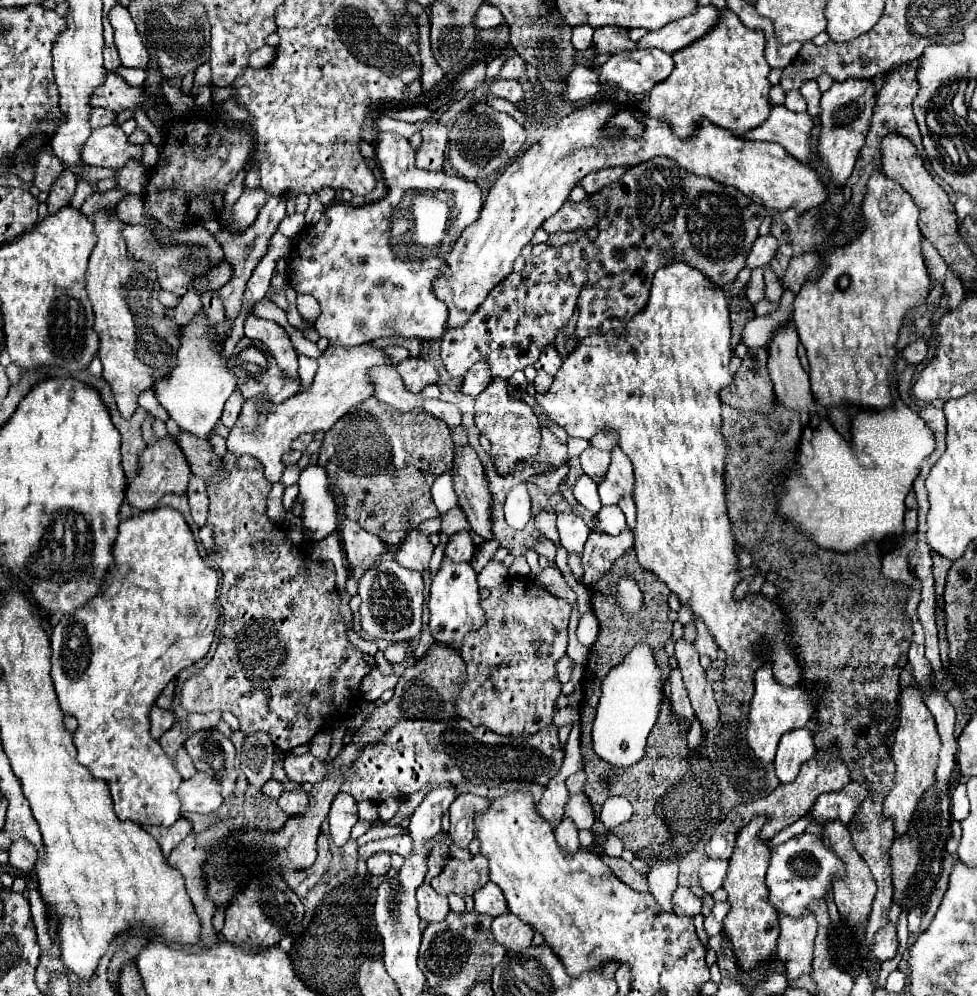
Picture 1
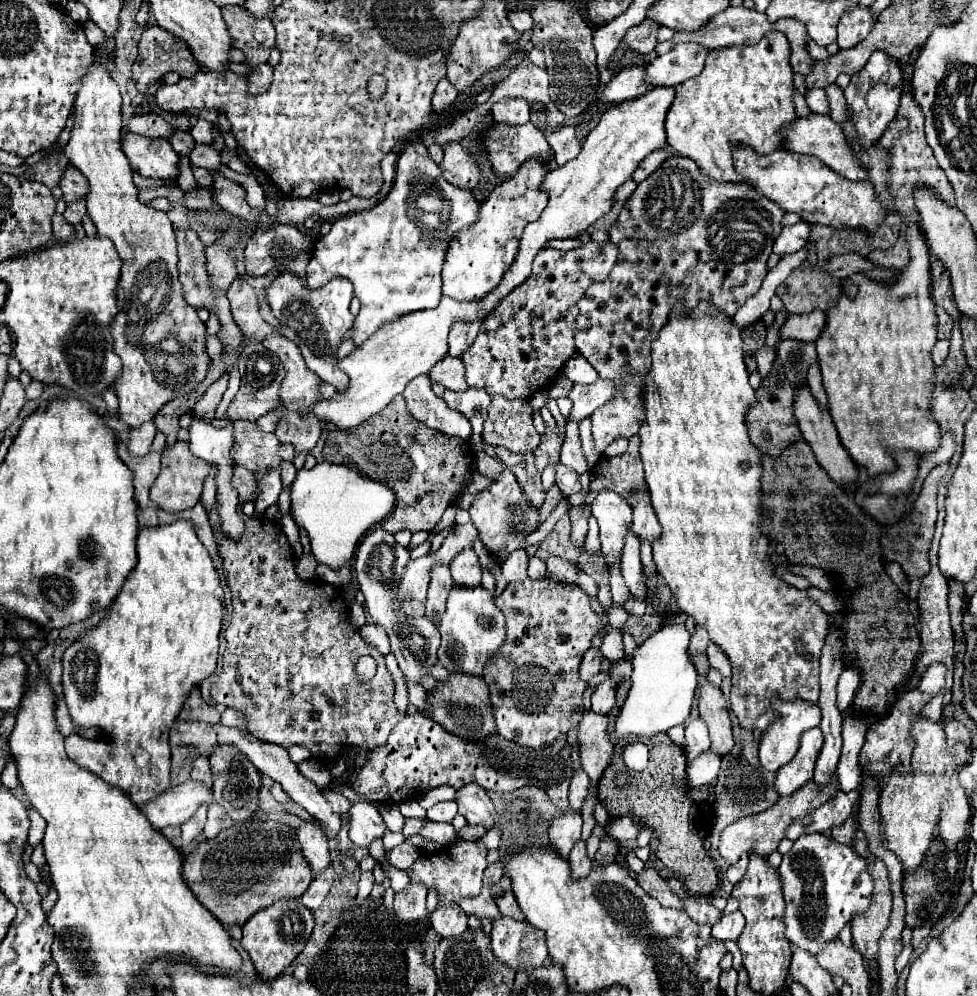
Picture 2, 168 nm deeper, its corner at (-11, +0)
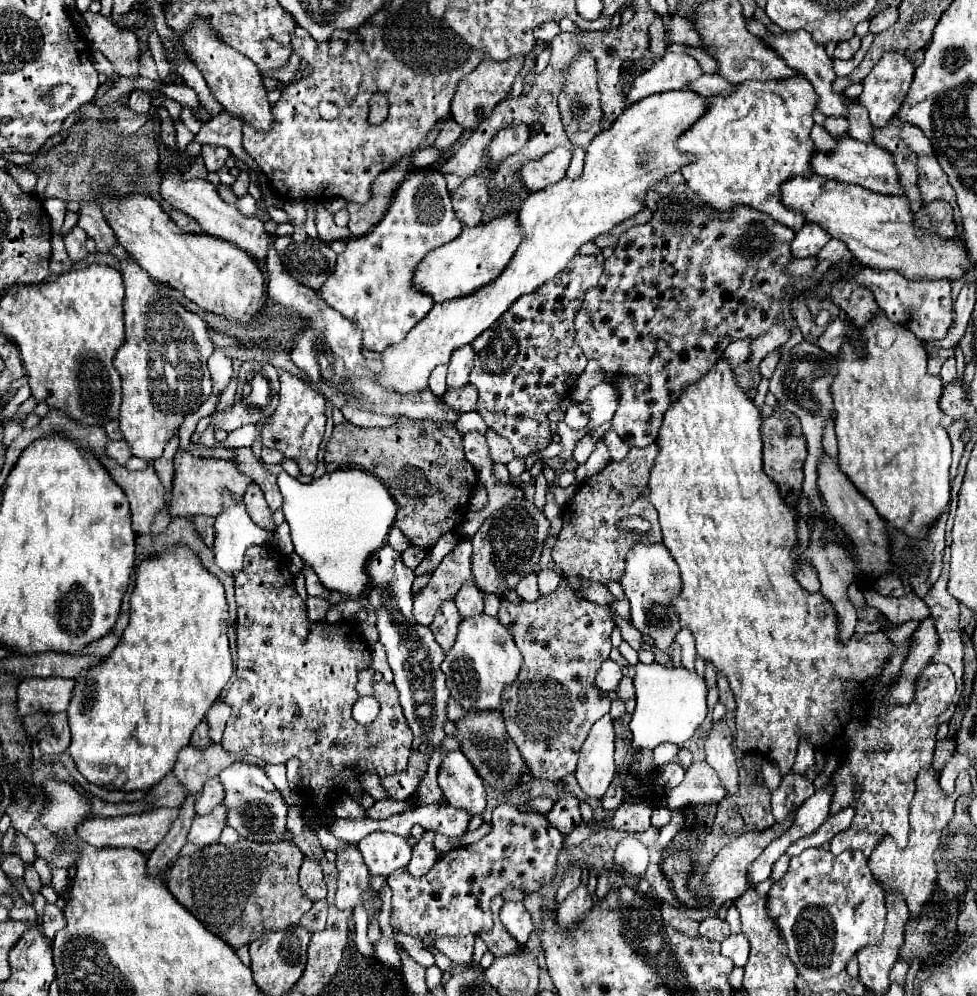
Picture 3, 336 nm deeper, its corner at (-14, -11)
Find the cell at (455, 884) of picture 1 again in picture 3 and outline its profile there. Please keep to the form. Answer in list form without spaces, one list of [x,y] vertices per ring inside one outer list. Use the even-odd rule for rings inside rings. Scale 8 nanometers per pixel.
[[[496,896],[492,900],[492,914],[494,914],[494,928],[490,932],[482,932],[480,938],[488,944],[490,952],[500,958],[500,956],[508,956],[508,954],[514,954],[518,952],[522,946],[508,934],[508,930],[502,926],[500,922],[500,908],[502,908],[504,900],[502,896]]]

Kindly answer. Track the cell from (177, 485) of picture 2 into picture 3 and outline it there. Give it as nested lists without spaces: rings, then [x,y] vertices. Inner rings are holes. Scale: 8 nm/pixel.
[[[178,452],[174,458],[174,490],[172,490],[172,506],[170,514],[172,516],[196,516],[196,514],[206,514],[206,516],[218,516],[224,508],[222,494],[230,492],[236,500],[242,500],[246,494],[246,488],[252,484],[252,478],[242,474],[238,470],[238,464],[232,460],[216,460],[216,458],[200,458],[192,456],[190,452]]]

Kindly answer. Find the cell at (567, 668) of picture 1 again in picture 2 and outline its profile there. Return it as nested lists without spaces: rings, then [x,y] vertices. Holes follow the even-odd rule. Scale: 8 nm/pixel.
[[[589,649],[589,651],[583,655],[583,661],[581,661],[581,665],[579,665],[579,677],[581,677],[583,681],[587,681],[587,679],[591,679],[593,675],[597,675],[601,661],[603,661],[601,651],[599,651],[599,649]]]

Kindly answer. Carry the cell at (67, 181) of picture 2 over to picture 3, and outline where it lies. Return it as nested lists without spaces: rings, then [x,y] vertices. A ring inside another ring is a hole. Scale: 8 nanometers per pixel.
[[[86,202],[80,210],[80,220],[78,226],[94,240],[96,252],[110,254],[112,246],[116,246],[116,236],[108,222],[102,218],[102,212],[96,202]]]

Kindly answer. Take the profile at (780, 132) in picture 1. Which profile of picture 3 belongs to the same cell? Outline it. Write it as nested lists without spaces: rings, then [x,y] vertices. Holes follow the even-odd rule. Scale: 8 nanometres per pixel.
[[[840,136],[836,140],[838,140],[838,146],[832,154],[824,154],[824,152],[814,154],[812,170],[816,174],[826,176],[826,178],[834,178],[842,184],[856,184],[856,186],[862,186],[862,188],[866,188],[870,192],[878,192],[878,194],[904,196],[904,190],[902,190],[900,180],[898,180],[894,156],[888,150],[884,150],[872,142],[866,144],[866,142],[848,138],[848,136]]]

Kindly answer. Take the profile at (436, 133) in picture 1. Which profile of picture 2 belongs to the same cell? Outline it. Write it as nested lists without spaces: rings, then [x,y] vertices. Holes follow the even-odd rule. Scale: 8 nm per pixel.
[[[449,143],[443,147],[443,161],[439,167],[443,171],[443,177],[457,187],[475,189],[479,185],[479,167],[473,155],[469,155],[461,143]]]

